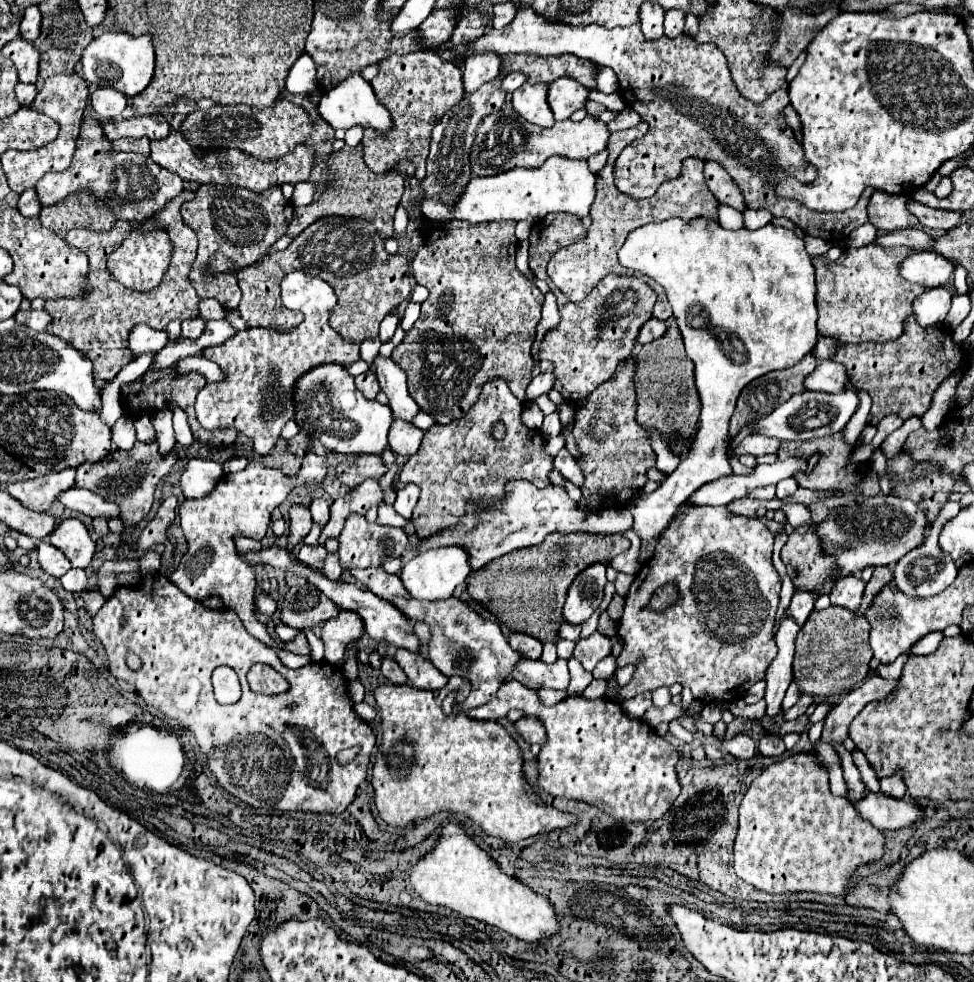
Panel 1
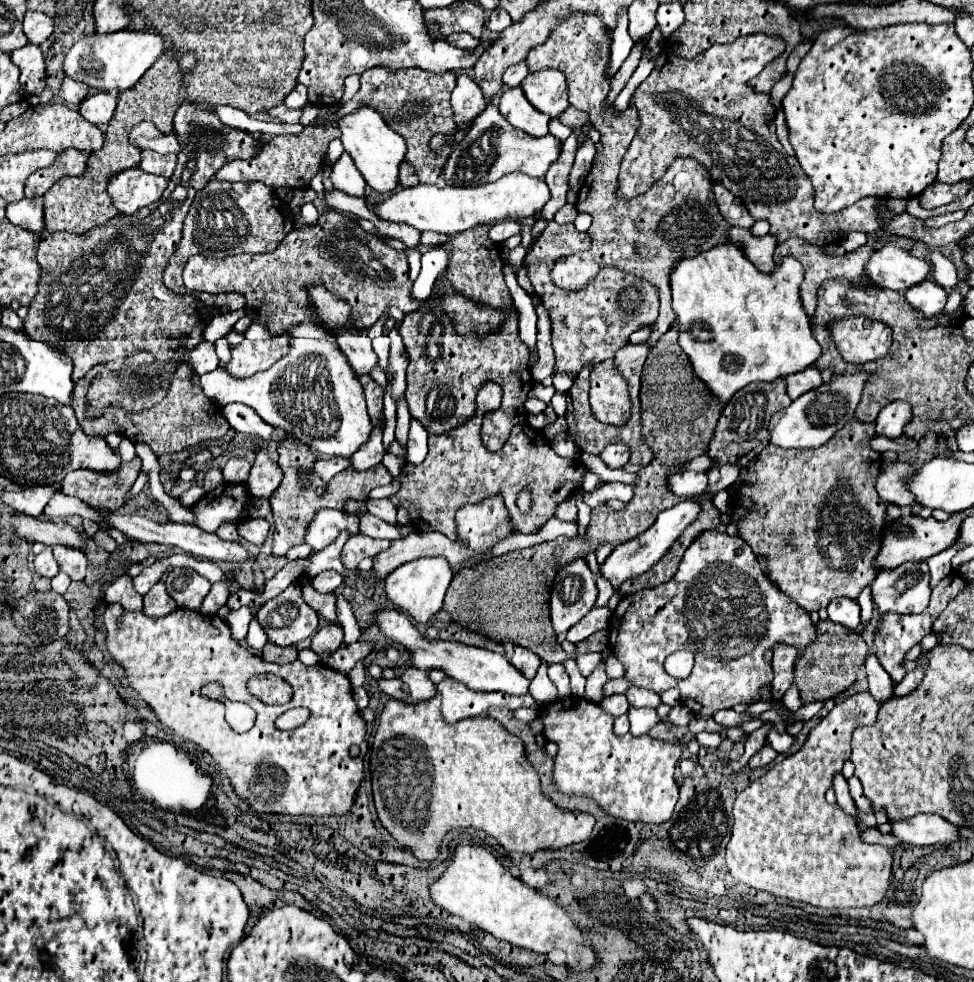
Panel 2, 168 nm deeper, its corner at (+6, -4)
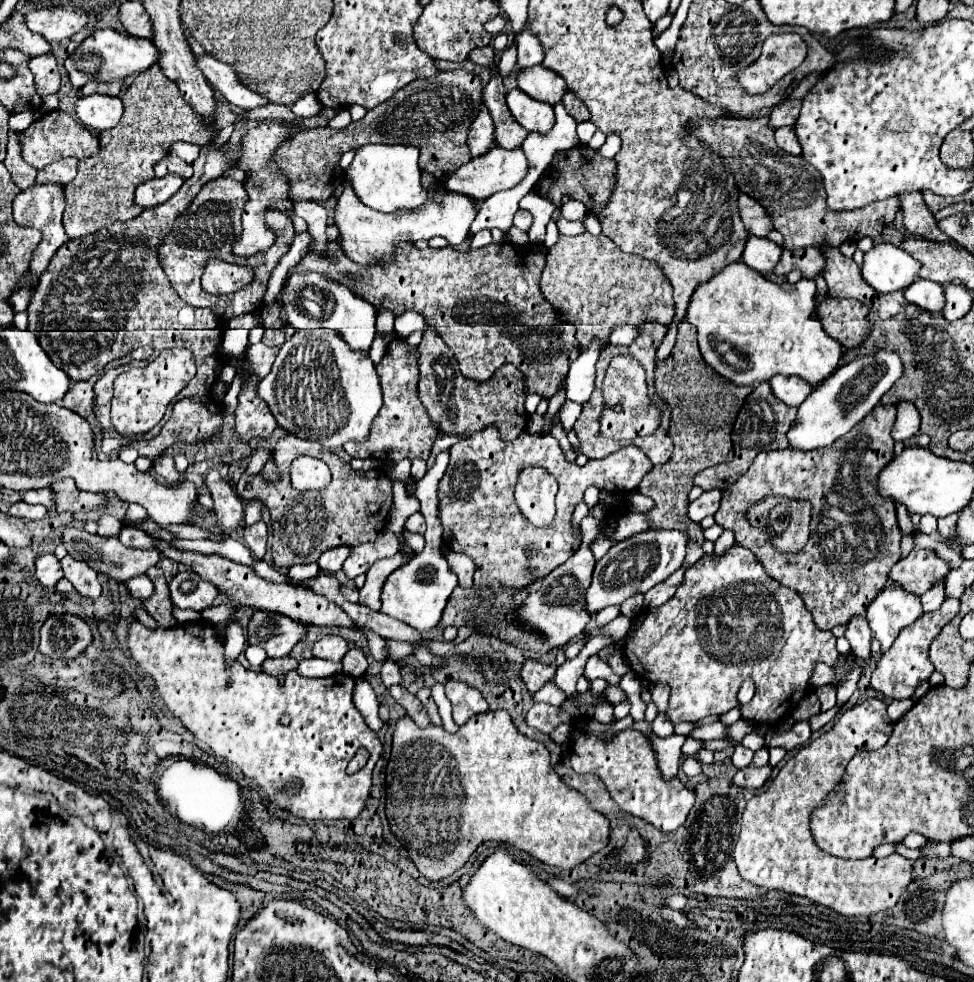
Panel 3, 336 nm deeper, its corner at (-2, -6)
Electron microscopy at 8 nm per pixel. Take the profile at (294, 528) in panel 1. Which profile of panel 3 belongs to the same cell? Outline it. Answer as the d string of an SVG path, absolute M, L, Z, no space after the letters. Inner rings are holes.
M286 434L278 440L272 458L280 474L278 482L272 484L266 482L260 474L242 472L236 484L236 492L244 500L258 500L268 508L272 520L272 556L276 566L290 568L294 564L310 564L330 548L354 548L362 542L374 542L376 536L386 528L386 518L392 508L392 484L382 470L356 472L334 452L324 450L316 442L300 440L294 434ZM296 454L308 454L324 460L332 470L332 482L318 492L300 492L292 488L288 468Z

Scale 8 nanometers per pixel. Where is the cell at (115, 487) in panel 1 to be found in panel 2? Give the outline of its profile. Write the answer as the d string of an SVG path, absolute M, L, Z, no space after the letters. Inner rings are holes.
M138 456L112 472L96 472L86 468L74 470L60 482L60 492L76 496L92 508L120 510L126 504L128 492L136 482L140 470L142 460Z

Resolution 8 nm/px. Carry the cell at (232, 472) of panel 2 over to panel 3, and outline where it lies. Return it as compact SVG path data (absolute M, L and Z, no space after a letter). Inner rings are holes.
M256 448L256 452L252 454L252 460L250 460L246 472L252 472L252 474L260 472L264 468L264 464L270 460L270 456L272 456L272 450L268 450L268 448Z

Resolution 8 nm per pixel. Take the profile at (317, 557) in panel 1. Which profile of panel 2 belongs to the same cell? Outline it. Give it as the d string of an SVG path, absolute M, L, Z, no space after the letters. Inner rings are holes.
M304 578L300 582L300 590L302 590L302 596L304 600L308 602L308 606L312 606L318 614L326 616L330 622L338 622L336 620L336 614L334 614L334 596L332 594L318 594L316 588L312 586L312 580L310 578Z

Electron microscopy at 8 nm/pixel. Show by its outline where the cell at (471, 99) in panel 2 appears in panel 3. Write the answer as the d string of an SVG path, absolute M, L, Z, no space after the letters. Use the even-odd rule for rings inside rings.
M482 106L478 112L478 118L472 122L468 130L468 146L470 146L470 156L484 156L494 144L492 136L492 118L488 116L488 110Z

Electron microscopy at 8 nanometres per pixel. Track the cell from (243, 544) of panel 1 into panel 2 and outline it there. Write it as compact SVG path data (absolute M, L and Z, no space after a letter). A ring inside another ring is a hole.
M224 524L224 526L220 528L220 532L216 532L216 536L224 538L224 540L232 540L232 542L238 542L238 540L240 540L240 534L238 534L236 524Z

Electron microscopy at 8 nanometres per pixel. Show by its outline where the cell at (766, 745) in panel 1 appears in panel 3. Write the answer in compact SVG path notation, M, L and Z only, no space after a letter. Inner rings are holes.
M750 764L750 766L736 772L736 776L732 778L732 784L740 786L740 788L752 788L754 790L754 788L760 788L770 778L770 772L772 772L770 766L756 768Z

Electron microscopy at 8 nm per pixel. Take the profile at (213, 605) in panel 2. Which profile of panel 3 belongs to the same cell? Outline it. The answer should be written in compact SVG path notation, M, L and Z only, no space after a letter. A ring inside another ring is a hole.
M256 522L256 524L244 528L244 542L252 550L254 558L258 558L258 560L264 558L266 538L268 538L268 532L266 532L266 524L264 522Z

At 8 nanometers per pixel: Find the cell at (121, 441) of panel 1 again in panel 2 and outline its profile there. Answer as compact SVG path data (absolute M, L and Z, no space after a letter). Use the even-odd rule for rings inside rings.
M122 436L122 442L120 442L120 446L118 446L116 452L120 454L122 462L128 462L128 460L132 460L132 458L136 456L136 452L134 452L134 444L132 444L130 438L126 438L126 436Z

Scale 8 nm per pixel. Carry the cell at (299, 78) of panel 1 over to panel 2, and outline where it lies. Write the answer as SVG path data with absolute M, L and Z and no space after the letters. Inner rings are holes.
M298 82L296 84L296 88L286 96L286 100L284 100L284 104L288 106L288 108L302 108L304 104L306 104L308 100L306 100L306 88Z

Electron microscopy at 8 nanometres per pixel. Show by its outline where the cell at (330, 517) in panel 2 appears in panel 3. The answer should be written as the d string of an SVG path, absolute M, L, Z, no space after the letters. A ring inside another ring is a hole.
M332 548L330 552L324 552L324 556L320 556L318 566L326 574L334 574L334 572L338 572L342 568L344 560L348 558L348 554L350 554L348 548Z

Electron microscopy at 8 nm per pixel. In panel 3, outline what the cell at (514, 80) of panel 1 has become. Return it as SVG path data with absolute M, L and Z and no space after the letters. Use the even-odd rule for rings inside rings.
M528 24L516 34L514 42L516 42L516 50L518 50L518 66L520 68L530 68L534 64L542 64L542 60L544 60L542 44L536 38L536 34L530 32Z

